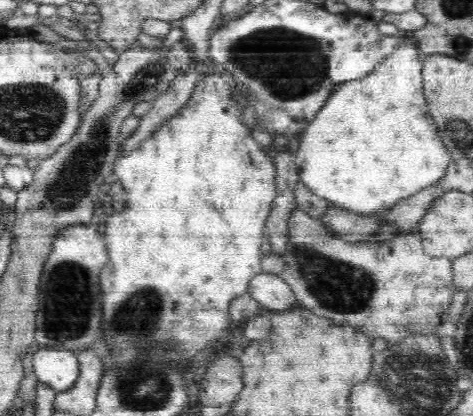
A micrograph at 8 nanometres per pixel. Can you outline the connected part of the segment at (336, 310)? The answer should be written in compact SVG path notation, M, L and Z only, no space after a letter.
M299 209L291 213L287 225L290 240L284 256L286 264L278 275L291 286L297 307L330 319L335 325L358 328L359 333L371 338L382 337L390 345L416 333L454 336L456 325L448 314L455 293L452 260L429 256L417 231L394 235L389 241L345 242L329 232L323 222Z

